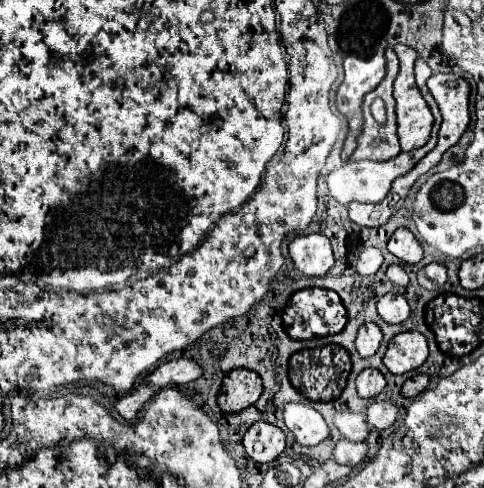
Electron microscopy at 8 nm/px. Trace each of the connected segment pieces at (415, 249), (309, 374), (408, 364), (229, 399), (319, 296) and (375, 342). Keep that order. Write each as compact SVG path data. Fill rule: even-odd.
M398 228L388 240L388 250L406 264L418 264L422 260L422 246L408 228Z
M338 344L302 350L290 358L290 382L292 382L292 386L300 394L304 394L306 398L310 398L314 402L336 400L346 386L348 374L350 374L350 354L344 348L340 348Z
M402 332L390 340L384 356L384 366L392 374L404 374L420 368L426 362L426 358L426 338L420 332Z
M238 368L224 378L218 394L218 406L224 412L240 412L256 404L260 396L262 396L260 374L246 368Z
M308 288L308 290L300 290L296 292L290 302L284 308L282 314L282 322L284 322L284 330L288 332L290 338L294 340L312 340L312 338L322 338L328 334L336 334L346 326L346 308L340 300L340 296L332 290L326 288Z
M372 322L362 324L356 336L356 350L360 358L372 358L380 346L380 340L382 340L382 332L376 324Z

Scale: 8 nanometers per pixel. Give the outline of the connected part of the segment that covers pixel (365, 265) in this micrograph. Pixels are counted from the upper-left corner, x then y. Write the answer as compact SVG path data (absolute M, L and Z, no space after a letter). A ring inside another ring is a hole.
M366 248L358 260L358 272L360 274L376 274L378 268L382 266L382 260L384 258L378 248Z

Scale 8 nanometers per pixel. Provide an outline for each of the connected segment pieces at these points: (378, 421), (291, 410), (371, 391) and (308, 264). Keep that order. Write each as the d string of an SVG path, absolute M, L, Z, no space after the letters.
M374 402L368 406L366 422L376 430L390 428L398 416L398 406L392 402Z
M288 404L288 408L284 408L284 422L302 446L316 446L330 436L322 414L306 404Z
M366 368L364 372L358 374L356 378L356 388L358 388L358 396L360 398L374 398L378 396L386 386L386 380L384 376L378 372L378 370L372 370L372 368Z
M324 234L298 236L288 246L294 266L306 276L324 276L334 266L330 240Z

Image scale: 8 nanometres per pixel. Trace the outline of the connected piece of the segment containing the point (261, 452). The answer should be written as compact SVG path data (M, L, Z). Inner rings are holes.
M256 422L244 434L242 444L254 462L272 462L284 452L284 432L268 422Z

